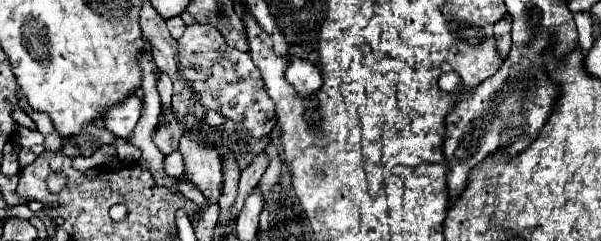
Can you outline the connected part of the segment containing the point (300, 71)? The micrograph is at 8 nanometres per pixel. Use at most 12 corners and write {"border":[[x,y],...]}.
{"border":[[292,58],[286,80],[312,94],[322,86],[320,70]]}

